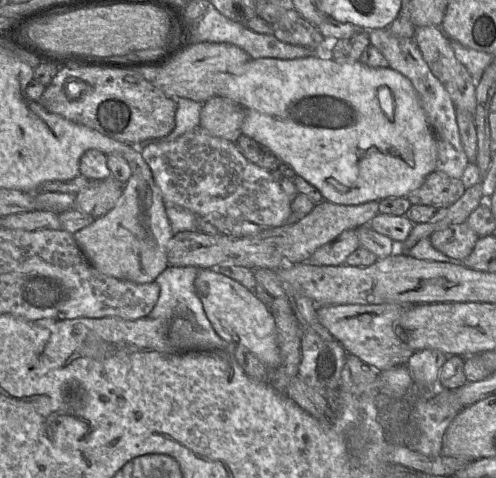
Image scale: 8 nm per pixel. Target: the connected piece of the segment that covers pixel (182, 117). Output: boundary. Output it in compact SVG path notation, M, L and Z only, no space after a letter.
M171 97L177 104L177 111L175 113L175 127L170 134L162 138L148 139L142 144L138 144L138 148L141 151L145 146L149 144L158 144L162 142L172 142L180 136L193 131L199 126L200 113L202 104L190 99Z

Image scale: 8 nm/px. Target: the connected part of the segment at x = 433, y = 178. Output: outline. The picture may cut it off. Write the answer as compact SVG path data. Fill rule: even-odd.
M434 171L427 176L423 184L407 196L412 205L425 205L447 208L458 201L465 192L461 179Z

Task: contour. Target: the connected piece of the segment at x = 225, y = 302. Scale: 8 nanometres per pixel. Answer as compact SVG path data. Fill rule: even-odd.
M213 268L200 269L194 286L207 318L226 342L245 347L269 371L279 367L281 355L275 317L253 291Z

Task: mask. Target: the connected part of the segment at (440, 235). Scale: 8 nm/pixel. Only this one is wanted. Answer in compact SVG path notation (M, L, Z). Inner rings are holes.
M464 222L434 232L430 237L432 246L457 263L462 263L472 252L479 236Z

